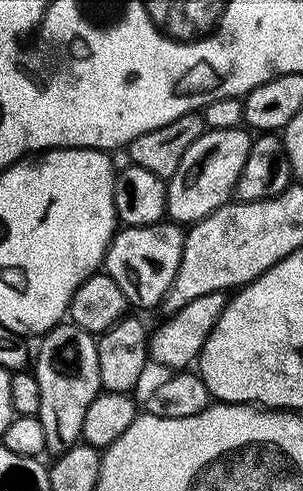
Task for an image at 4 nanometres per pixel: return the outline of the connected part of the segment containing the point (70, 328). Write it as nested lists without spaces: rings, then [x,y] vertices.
[[[71,322],[59,324],[39,344],[40,361],[36,368],[34,364],[34,375],[42,390],[42,410],[38,419],[47,455],[55,458],[83,441],[86,414],[90,414],[90,406],[94,406],[104,392],[100,346],[97,337]]]

